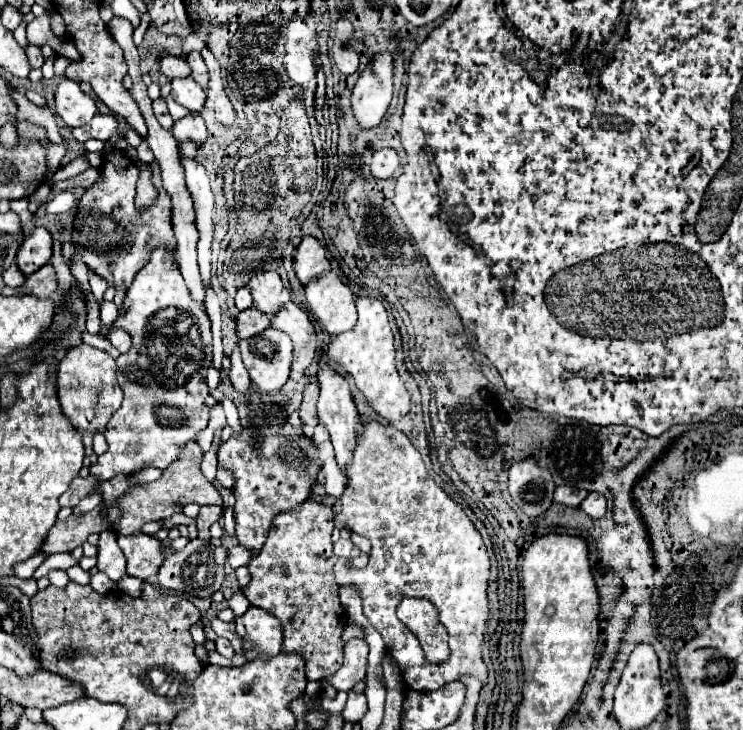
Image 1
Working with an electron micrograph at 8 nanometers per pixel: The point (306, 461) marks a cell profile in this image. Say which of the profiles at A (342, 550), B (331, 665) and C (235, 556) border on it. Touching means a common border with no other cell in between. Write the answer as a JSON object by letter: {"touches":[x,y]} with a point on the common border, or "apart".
{"A":"apart","B":{"touches":[272,520]},"C":{"touches":[246,549]}}

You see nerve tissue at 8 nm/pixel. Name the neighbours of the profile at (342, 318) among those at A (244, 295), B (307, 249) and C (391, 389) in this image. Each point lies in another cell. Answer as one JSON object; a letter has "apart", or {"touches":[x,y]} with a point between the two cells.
{"A":"apart","B":{"touches":[317,275]},"C":{"touches":[345,331]}}

